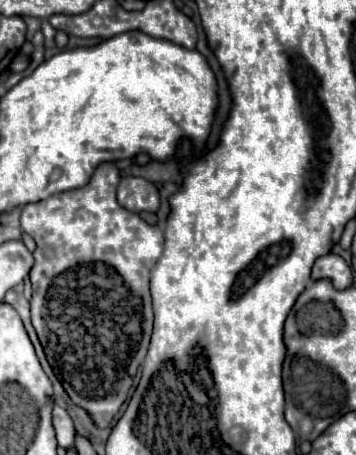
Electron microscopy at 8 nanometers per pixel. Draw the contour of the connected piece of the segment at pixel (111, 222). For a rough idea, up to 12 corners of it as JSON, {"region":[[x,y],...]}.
{"region":[[82,189],[22,207],[32,325],[106,429],[152,335],[164,233]]}

